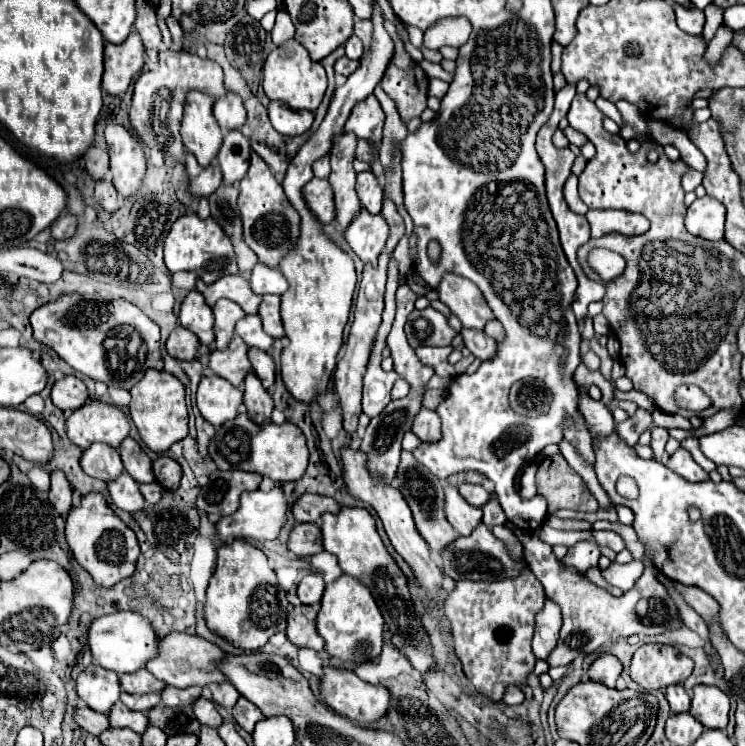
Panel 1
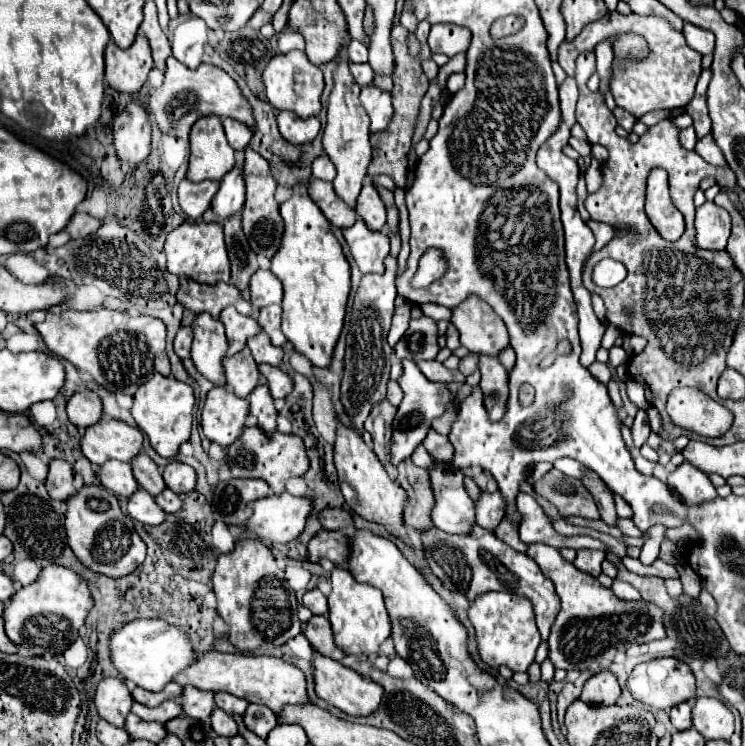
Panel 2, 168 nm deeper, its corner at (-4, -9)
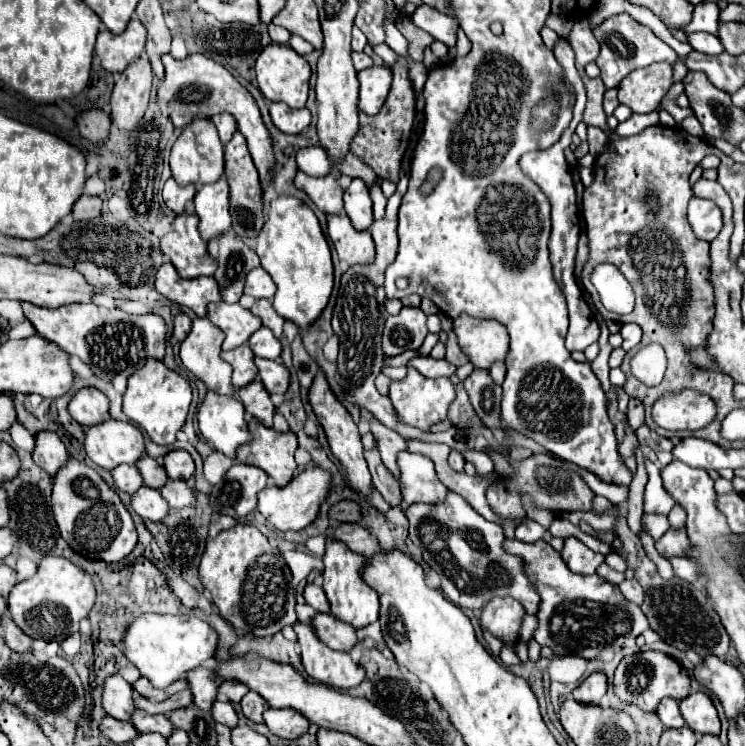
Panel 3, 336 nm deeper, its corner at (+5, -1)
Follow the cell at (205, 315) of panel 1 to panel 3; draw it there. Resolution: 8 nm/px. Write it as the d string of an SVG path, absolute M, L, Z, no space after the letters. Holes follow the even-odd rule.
M198 317L192 323L190 335L182 341L180 359L210 391L218 395L234 395L234 385L230 381L232 367L220 357L222 341L224 333L206 317Z

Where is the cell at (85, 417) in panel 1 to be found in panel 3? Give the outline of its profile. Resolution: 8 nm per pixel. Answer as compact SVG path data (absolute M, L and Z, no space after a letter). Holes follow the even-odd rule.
M108 419L100 425L86 427L84 433L88 457L104 469L114 469L124 463L134 465L142 455L146 455L144 435L132 423Z

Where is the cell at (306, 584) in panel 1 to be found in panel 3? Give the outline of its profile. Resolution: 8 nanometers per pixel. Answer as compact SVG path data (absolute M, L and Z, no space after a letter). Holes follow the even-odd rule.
M314 583L306 585L306 589L304 589L304 599L306 599L306 603L312 605L316 611L320 611L320 613L330 613L328 599L326 599L322 587L318 587L318 585L314 585Z

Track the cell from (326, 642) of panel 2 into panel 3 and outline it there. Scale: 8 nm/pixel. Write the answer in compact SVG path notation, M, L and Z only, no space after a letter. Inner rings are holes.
M318 613L312 619L318 637L336 651L352 651L352 647L356 645L358 637L356 637L356 629L352 629L348 623L334 619L330 613Z

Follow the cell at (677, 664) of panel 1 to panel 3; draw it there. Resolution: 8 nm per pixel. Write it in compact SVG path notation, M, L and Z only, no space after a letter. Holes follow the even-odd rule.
M642 651L636 655L628 655L620 661L614 671L614 695L630 705L636 705L644 711L656 711L664 697L682 701L690 693L690 677L686 669L662 651Z

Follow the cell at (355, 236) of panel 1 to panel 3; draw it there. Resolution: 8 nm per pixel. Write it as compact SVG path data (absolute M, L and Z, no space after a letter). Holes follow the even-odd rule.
M326 215L328 237L334 243L340 261L348 265L364 265L374 259L374 243L370 231L356 231L348 215Z

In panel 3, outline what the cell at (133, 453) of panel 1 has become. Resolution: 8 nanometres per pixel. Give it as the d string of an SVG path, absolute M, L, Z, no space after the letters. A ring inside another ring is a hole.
M144 455L144 457L136 463L136 467L138 467L138 471L142 473L142 479L144 479L144 483L146 483L148 487L152 487L152 489L162 489L162 487L168 483L168 473L166 473L166 469L164 469L158 461L154 461L152 457Z

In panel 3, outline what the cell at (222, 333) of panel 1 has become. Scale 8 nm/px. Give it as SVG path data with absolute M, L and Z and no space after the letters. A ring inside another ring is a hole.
M210 303L208 305L208 315L206 315L218 329L224 331L226 339L222 349L230 351L240 345L244 345L252 333L256 333L262 323L256 315L252 315L248 309L244 309L240 303L230 305L230 303Z

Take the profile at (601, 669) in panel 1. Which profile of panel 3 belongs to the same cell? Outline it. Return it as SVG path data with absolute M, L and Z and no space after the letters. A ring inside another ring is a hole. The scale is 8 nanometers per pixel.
M592 673L586 677L576 689L574 689L574 699L578 703L586 705L598 705L600 699L604 697L608 685L606 685L606 675L604 673Z

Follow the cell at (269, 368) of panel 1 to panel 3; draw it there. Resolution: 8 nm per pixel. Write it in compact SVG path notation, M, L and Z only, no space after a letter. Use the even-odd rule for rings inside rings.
M256 357L256 367L260 369L260 381L270 393L286 393L290 383L290 371L284 365Z

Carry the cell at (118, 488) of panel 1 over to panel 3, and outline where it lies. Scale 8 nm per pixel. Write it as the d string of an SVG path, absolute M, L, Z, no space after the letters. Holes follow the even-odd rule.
M142 485L136 495L132 495L132 507L142 519L150 519L154 523L162 521L168 515L168 503L160 495L158 489Z

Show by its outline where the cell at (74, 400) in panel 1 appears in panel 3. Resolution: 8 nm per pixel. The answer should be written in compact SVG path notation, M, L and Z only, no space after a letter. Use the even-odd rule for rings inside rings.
M94 387L80 389L68 405L70 415L84 427L102 423L108 415L108 409L110 409L108 397L102 391L94 389Z

